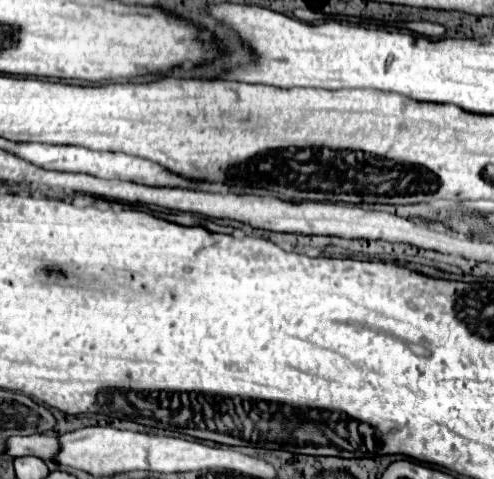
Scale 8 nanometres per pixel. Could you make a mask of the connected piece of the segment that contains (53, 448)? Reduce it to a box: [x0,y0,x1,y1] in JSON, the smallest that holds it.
[5,434,57,460]

